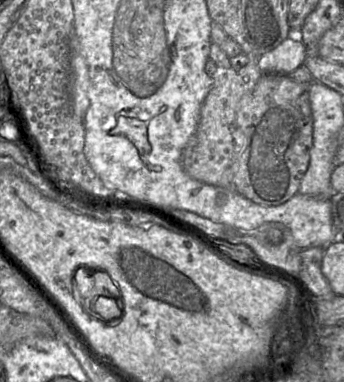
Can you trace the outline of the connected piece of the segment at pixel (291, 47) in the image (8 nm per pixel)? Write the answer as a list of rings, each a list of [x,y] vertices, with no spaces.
[[[287,38],[276,48],[260,57],[259,67],[262,74],[289,75],[303,65],[307,56],[308,51],[302,41]]]

